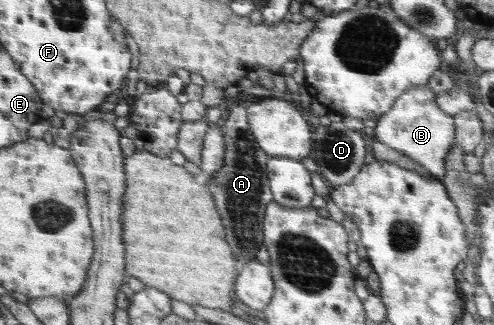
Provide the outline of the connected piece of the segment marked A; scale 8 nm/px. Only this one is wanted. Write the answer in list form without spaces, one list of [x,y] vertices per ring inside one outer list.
[[[235,106],[225,114],[225,137],[227,140],[225,167],[209,181],[219,211],[226,224],[227,239],[234,248],[238,266],[241,268],[252,259],[264,243],[263,222],[268,203],[274,201],[267,177],[267,155],[257,145],[247,122],[245,107]]]

